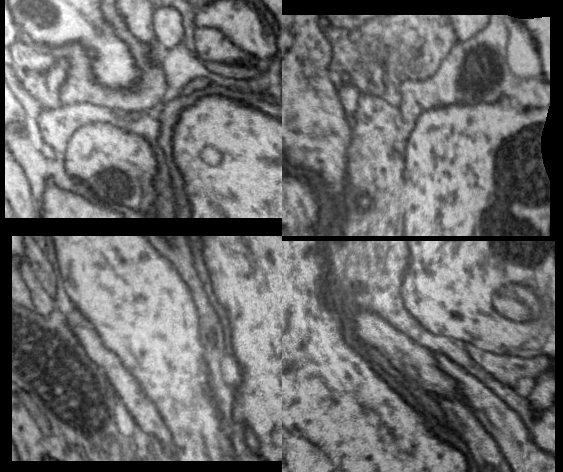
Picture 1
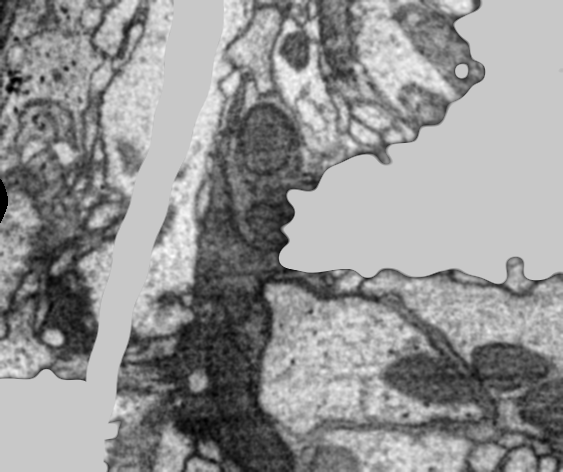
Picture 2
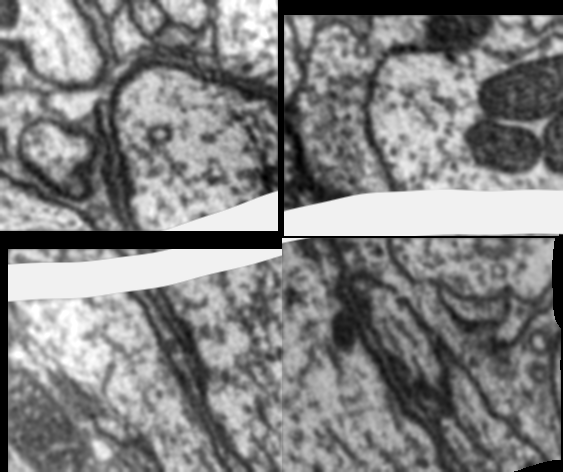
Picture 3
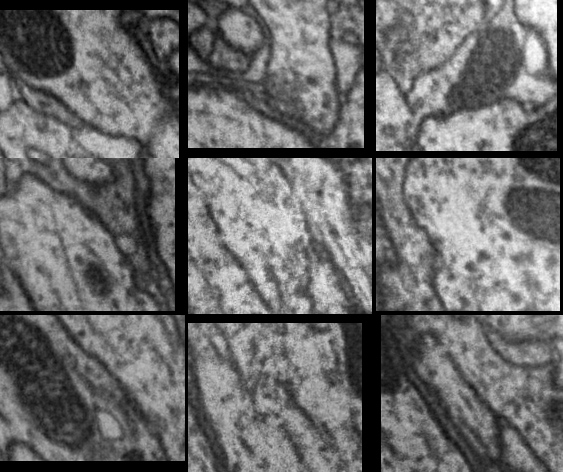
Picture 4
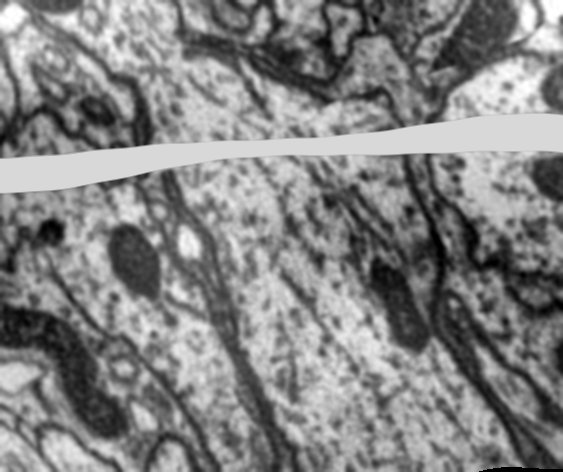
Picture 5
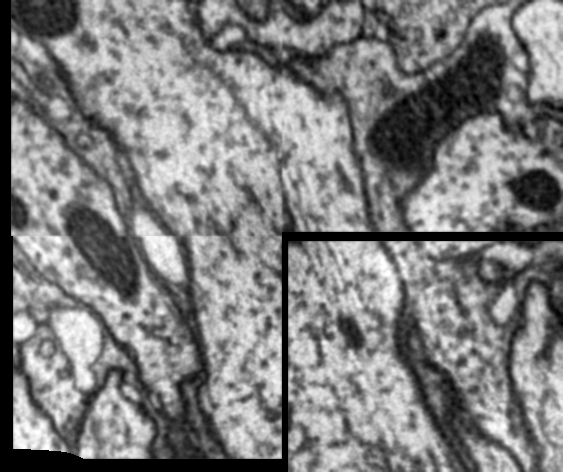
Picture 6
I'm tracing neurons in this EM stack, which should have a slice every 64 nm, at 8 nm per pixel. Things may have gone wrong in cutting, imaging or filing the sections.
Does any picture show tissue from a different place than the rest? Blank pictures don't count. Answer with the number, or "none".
2

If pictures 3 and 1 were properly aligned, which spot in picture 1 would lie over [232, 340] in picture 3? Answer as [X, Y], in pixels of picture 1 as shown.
[264, 342]

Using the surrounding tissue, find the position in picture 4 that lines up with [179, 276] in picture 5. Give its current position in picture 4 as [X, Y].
[138, 302]

